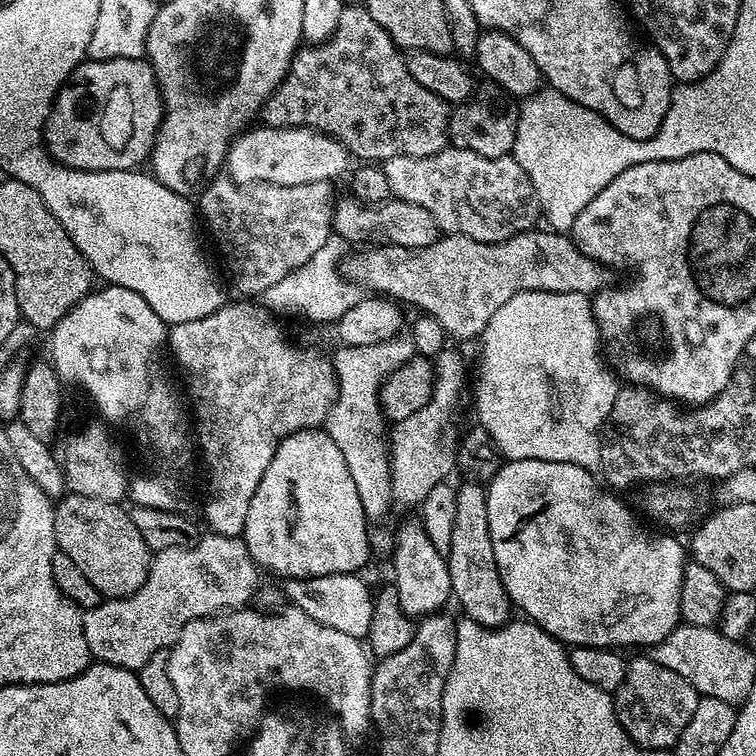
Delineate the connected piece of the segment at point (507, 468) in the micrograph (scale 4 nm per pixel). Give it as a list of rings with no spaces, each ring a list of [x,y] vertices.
[[[510,460],[501,463],[495,474],[487,481],[488,521],[490,522],[490,542],[494,546],[494,562],[506,586],[506,594],[525,617],[537,624],[544,632],[549,632],[555,640],[565,646],[590,646],[591,648],[611,648],[625,650],[631,644],[651,646],[662,642],[681,623],[680,595],[686,563],[686,548],[672,536],[659,536],[656,532],[644,533],[644,528],[632,517],[632,512],[611,491],[603,492],[589,469],[566,462],[542,462],[541,460]]]

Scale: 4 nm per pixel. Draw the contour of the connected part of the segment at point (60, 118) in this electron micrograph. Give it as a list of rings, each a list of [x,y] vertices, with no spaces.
[[[110,58],[109,60],[85,59],[68,77],[64,87],[56,94],[56,101],[44,123],[43,145],[48,155],[67,168],[77,168],[87,172],[105,172],[122,170],[127,172],[149,157],[150,148],[140,139],[144,136],[148,124],[155,125],[162,115],[160,86],[156,75],[143,59]]]

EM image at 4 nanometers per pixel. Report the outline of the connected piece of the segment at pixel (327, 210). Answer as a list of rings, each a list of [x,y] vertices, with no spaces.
[[[216,178],[199,193],[201,196],[200,202],[198,201],[198,212],[202,217],[203,227],[205,229],[208,227],[208,232],[212,235],[221,258],[224,259],[224,268],[232,275],[233,286],[244,295],[241,297],[256,298],[268,292],[270,286],[282,282],[282,278],[286,278],[291,272],[310,262],[310,258],[314,258],[314,254],[318,254],[318,250],[322,250],[322,246],[329,243],[333,235],[332,187],[333,185],[326,180],[302,186],[278,186],[236,184],[227,178]]]

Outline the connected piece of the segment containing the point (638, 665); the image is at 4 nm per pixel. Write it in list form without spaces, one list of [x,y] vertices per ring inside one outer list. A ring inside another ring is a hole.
[[[632,658],[628,660],[622,686],[614,693],[616,717],[625,734],[640,748],[672,750],[690,718],[694,718],[700,697],[700,693],[690,686],[690,682],[686,682],[686,678],[682,678],[682,674],[674,674],[674,670],[668,670],[650,658]]]

